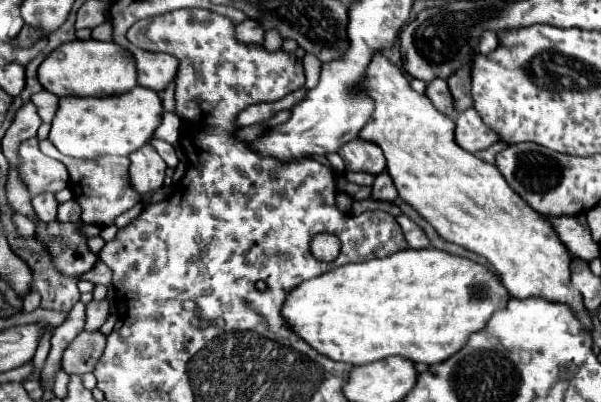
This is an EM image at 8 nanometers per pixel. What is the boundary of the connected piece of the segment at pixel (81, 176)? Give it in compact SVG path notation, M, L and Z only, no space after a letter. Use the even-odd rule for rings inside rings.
M46 139L40 141L40 151L52 159L58 159L66 165L70 175L70 187L74 189L74 197L82 207L82 223L92 223L98 227L114 225L114 219L128 211L132 205L140 201L138 193L130 187L128 179L128 157L102 157L102 159L74 159L60 155L60 151Z

